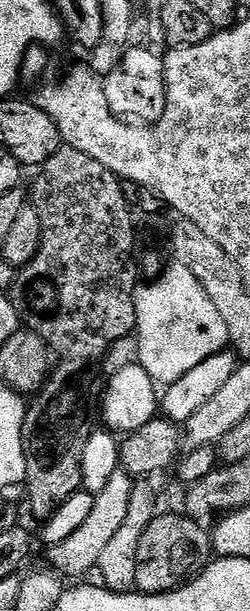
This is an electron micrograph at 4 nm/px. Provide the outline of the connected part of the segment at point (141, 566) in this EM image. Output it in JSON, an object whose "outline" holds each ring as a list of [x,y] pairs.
{"outline":[[[158,513],[140,539],[139,553],[136,554],[135,588],[144,595],[162,595],[166,591],[181,587],[191,577],[201,575],[206,564],[212,559],[211,532],[205,531],[202,527],[205,526],[199,520],[192,519],[185,513],[179,515]]]}

